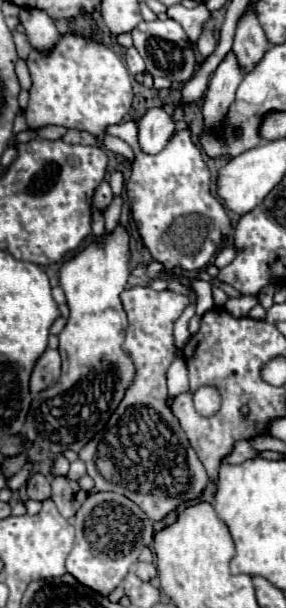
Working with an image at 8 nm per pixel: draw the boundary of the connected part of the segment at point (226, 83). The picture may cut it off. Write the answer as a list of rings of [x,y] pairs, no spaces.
[[[233,51],[225,55],[225,59],[219,63],[215,73],[211,75],[209,89],[205,93],[205,105],[203,105],[203,119],[207,129],[217,129],[221,125],[221,119],[225,117],[225,111],[235,99],[235,91],[243,79],[243,69],[235,57]]]

